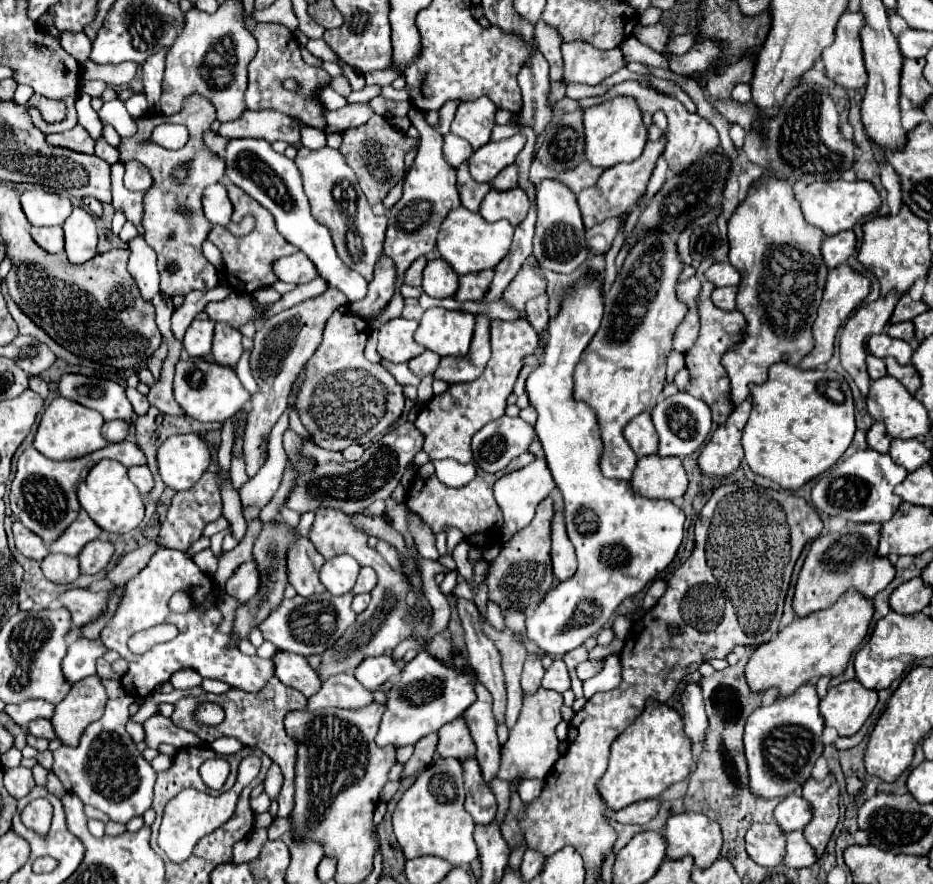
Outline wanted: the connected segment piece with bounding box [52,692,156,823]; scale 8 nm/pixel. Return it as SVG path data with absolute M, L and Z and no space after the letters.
M126 692L108 700L104 715L96 723L90 723L90 727L86 727L82 733L80 745L74 749L62 745L58 751L54 751L52 765L52 773L60 779L66 791L78 795L84 805L104 811L112 821L118 823L128 823L132 817L144 815L144 811L150 809L152 789L156 783L156 771L142 757L124 729L130 717L129 705L135 701L136 698Z

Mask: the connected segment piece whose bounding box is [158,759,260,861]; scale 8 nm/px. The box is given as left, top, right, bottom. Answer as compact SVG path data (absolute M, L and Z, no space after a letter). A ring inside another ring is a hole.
M244 759L240 763L240 769L238 769L238 775L236 783L234 784L234 790L228 790L218 797L212 797L212 795L206 795L206 793L200 793L198 789L186 789L182 793L178 793L164 809L164 819L162 819L162 825L160 825L160 835L158 835L158 845L166 851L166 855L172 859L172 861L186 861L188 855L192 853L194 845L208 833L216 831L218 827L227 822L234 814L238 797L250 781L258 775L260 771L260 759ZM226 805L230 806L230 811L225 810Z

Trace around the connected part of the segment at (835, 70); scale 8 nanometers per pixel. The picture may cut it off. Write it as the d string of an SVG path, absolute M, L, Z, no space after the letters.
M844 11L836 25L834 43L822 53L826 77L846 89L860 89L868 81L858 35L862 23L860 13Z

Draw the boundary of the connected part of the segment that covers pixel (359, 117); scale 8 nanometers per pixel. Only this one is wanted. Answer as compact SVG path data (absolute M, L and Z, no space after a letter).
M346 105L342 109L336 111L326 111L324 119L326 119L326 127L324 133L344 133L348 129L356 129L360 125L364 125L372 115L372 109L366 105Z

